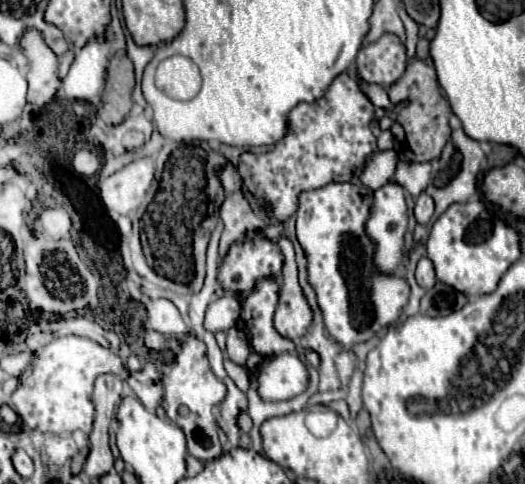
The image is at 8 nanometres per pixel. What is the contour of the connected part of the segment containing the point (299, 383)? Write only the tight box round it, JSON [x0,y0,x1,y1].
[253,352,309,402]

